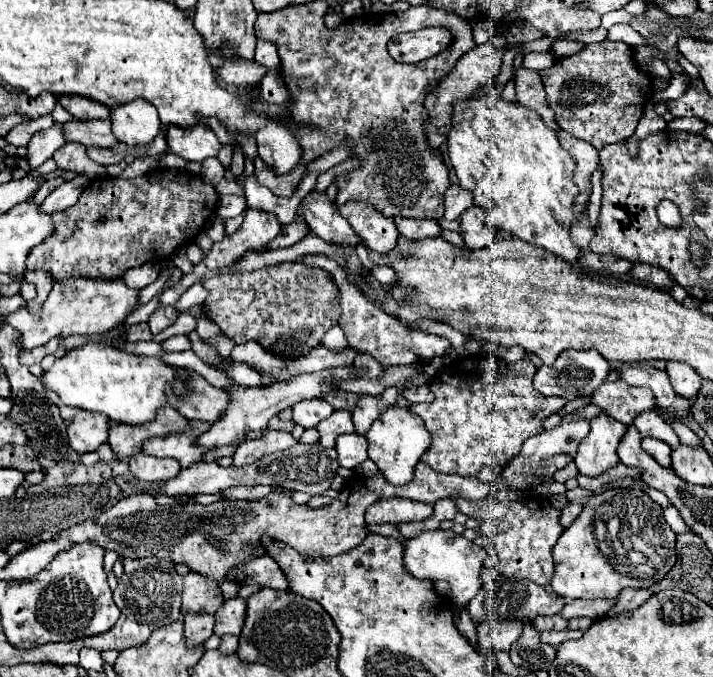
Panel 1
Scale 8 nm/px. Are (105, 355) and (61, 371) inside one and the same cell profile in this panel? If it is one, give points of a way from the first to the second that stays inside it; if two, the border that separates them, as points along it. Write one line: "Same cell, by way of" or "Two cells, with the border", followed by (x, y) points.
Same cell, by way of (81, 364)

